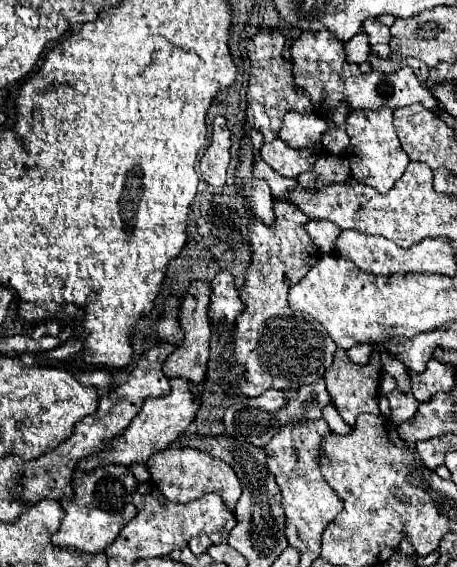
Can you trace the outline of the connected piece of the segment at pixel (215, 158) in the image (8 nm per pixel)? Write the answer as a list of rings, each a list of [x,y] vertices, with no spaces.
[[[214,117],[212,139],[208,149],[200,159],[200,173],[204,181],[212,187],[222,187],[226,183],[226,169],[230,165],[230,131],[224,117]]]

